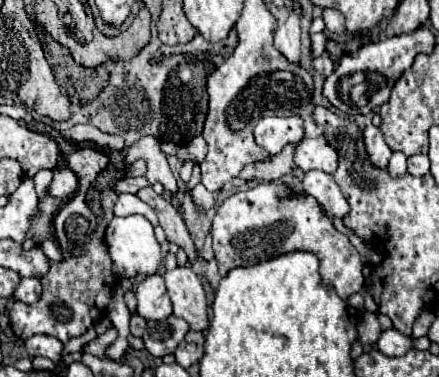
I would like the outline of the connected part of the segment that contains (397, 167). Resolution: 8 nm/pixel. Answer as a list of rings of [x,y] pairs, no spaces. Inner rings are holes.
[[[394,151],[390,157],[390,163],[388,163],[388,171],[390,171],[392,179],[404,177],[406,175],[406,155],[400,151]]]

